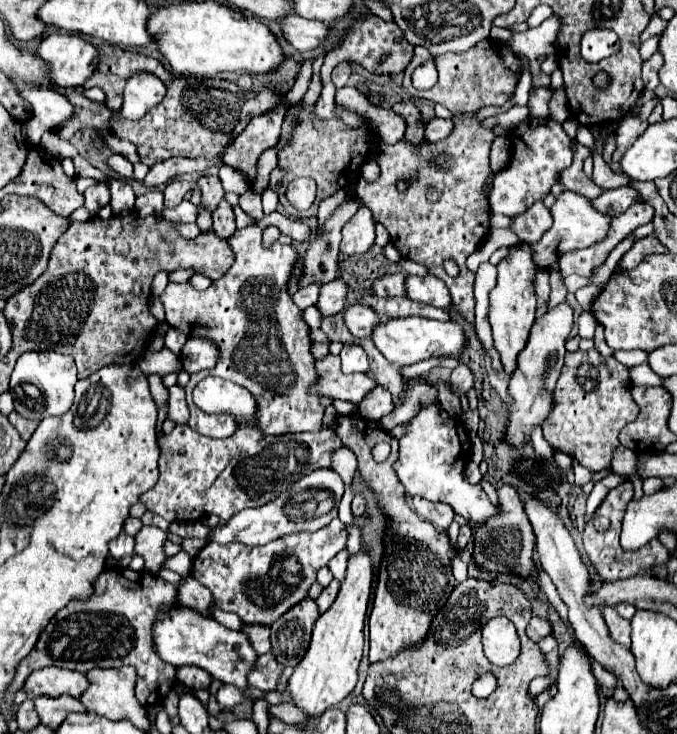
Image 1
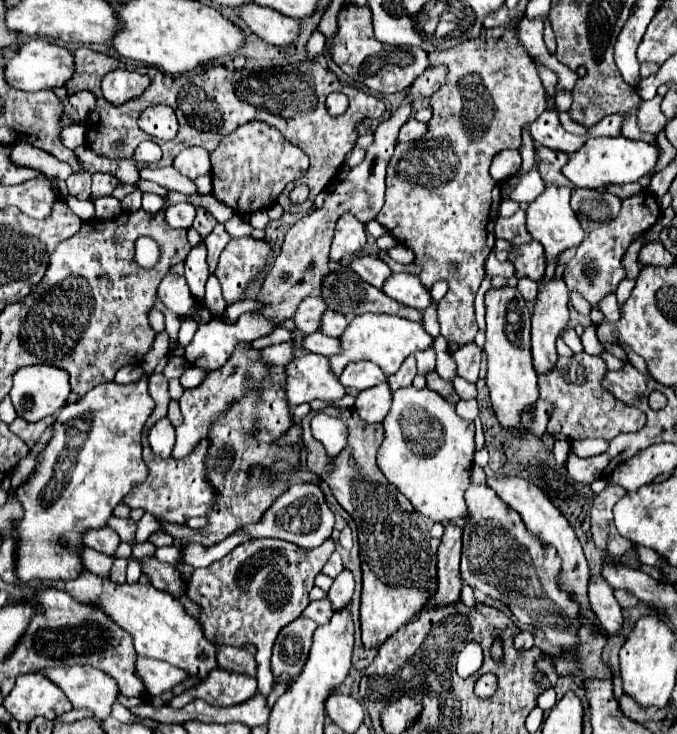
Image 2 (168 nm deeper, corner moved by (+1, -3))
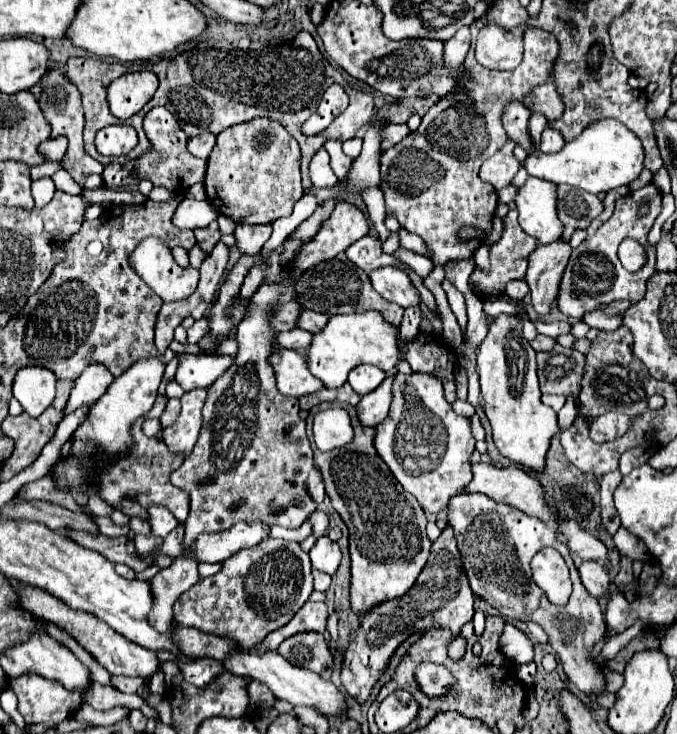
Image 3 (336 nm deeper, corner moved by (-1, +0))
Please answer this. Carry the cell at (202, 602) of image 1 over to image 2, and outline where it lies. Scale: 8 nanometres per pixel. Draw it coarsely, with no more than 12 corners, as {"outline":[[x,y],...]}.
{"outline":[[156,557],[138,559],[150,585],[174,597],[186,593],[182,577]]}

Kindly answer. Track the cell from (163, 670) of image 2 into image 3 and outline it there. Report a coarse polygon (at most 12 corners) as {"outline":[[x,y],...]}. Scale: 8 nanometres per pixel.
{"outline":[[10,584],[32,614],[76,638],[112,676],[152,678],[156,652],[40,588]]}

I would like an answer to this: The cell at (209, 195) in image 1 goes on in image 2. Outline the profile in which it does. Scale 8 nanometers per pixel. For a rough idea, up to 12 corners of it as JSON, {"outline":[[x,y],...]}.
{"outline":[[198,209],[192,227],[202,237],[210,235],[216,221],[210,213]]}

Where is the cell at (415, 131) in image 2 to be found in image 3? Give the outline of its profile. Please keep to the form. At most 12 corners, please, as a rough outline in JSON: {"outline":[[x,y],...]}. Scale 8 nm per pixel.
{"outline":[[408,124],[384,130],[384,150],[396,146],[408,134]]}

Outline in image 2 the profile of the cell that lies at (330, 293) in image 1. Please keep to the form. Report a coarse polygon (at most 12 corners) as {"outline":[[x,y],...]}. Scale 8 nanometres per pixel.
{"outline":[[306,297],[296,313],[294,325],[300,333],[318,331],[326,303]]}

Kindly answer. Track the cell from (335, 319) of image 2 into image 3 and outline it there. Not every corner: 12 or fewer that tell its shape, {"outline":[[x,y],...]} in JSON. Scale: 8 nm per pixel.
{"outline":[[312,310],[300,314],[298,328],[316,334],[328,324],[328,316]]}

